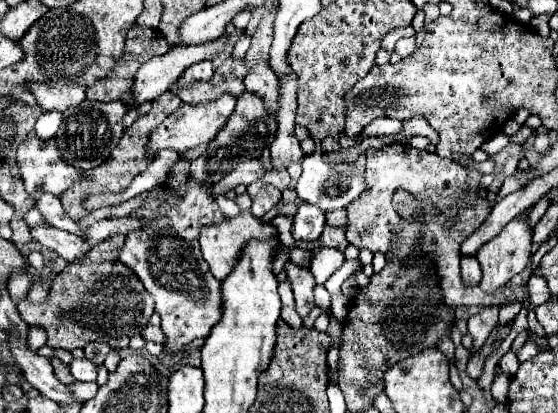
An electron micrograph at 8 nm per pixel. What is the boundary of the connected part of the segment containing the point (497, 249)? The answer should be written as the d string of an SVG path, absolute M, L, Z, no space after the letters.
M521 216L521 218L511 220L501 230L501 234L495 240L487 242L479 250L477 260L479 260L481 270L483 270L483 278L481 278L479 286L481 286L483 292L493 294L495 290L503 288L515 274L519 274L529 264L529 258L531 258L531 236L533 236L533 230L527 226L527 216Z

